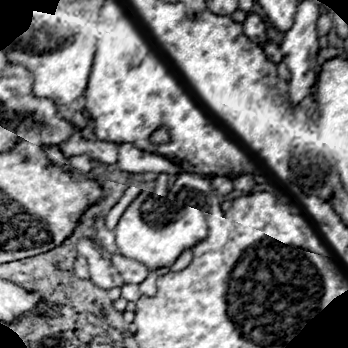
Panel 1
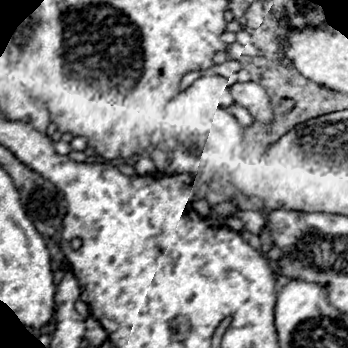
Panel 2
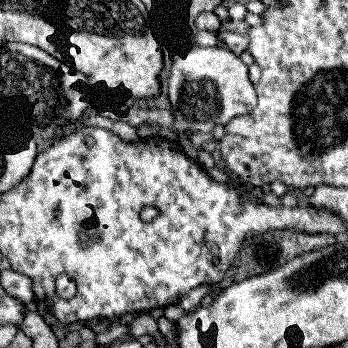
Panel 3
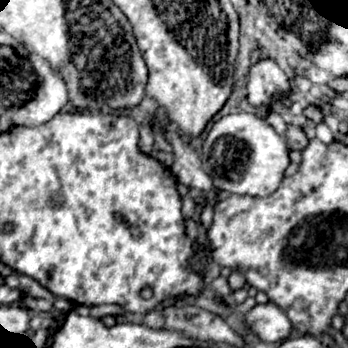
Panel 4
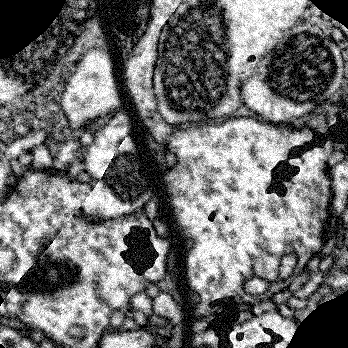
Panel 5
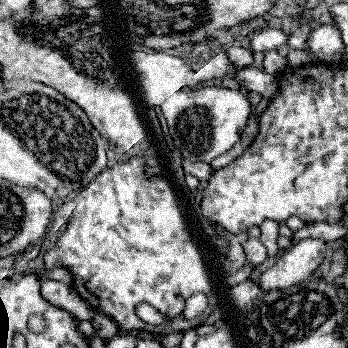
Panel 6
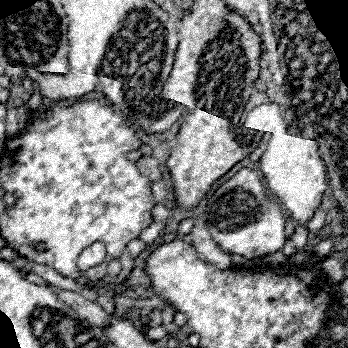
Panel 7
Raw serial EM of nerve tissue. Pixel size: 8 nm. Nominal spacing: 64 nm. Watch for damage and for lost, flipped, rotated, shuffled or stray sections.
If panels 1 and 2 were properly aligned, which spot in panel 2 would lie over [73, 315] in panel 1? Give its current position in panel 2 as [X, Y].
[284, 56]

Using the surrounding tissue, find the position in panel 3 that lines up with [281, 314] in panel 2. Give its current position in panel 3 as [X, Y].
[19, 159]

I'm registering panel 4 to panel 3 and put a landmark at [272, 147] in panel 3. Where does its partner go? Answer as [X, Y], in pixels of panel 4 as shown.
[256, 239]

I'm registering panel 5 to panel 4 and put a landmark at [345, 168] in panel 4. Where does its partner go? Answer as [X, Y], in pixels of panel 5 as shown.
[32, 182]

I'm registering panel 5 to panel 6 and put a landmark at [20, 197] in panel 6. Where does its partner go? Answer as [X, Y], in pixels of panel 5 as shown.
[268, 84]

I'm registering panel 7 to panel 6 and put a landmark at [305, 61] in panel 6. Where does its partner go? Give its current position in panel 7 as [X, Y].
[334, 271]

